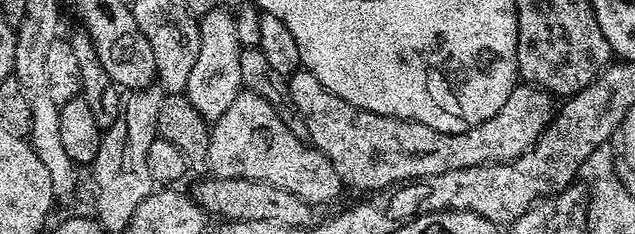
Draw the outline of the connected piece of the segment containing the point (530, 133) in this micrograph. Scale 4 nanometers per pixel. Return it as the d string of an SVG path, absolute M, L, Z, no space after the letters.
M299 70L289 77L294 109L308 126L308 140L336 166L343 185L355 184L366 190L386 190L403 182L444 174L444 170L464 170L468 166L499 164L520 158L536 141L556 111L551 93L533 86L515 86L508 102L480 126L463 132L432 130L415 120L398 120L357 108L328 92L312 73Z

